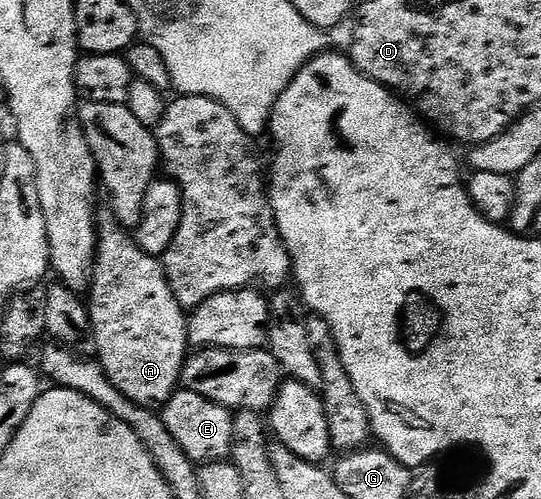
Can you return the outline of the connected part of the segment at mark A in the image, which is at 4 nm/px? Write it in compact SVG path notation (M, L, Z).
M109 213L99 219L97 253L93 264L93 282L87 292L87 306L95 355L111 385L139 405L150 409L164 407L173 392L178 390L181 370L190 350L187 311L179 305L175 293L171 293L162 260L144 251L136 238L127 233L126 228Z

